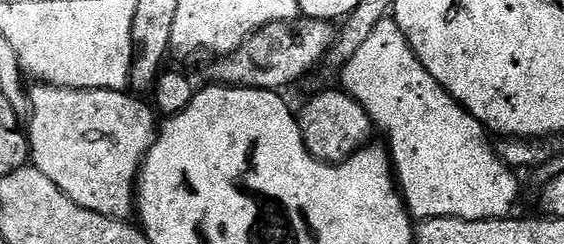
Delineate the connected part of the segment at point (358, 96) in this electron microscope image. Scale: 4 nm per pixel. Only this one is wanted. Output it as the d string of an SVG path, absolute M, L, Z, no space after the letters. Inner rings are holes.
M394 17L380 20L372 36L361 46L360 52L340 71L341 89L353 96L368 112L371 123L390 137L388 153L396 175L398 189L406 209L415 219L459 218L460 220L492 220L505 218L518 202L518 178L511 167L498 156L488 137L486 127L479 124L452 95L440 85L436 76L420 64L412 44L400 32Z

